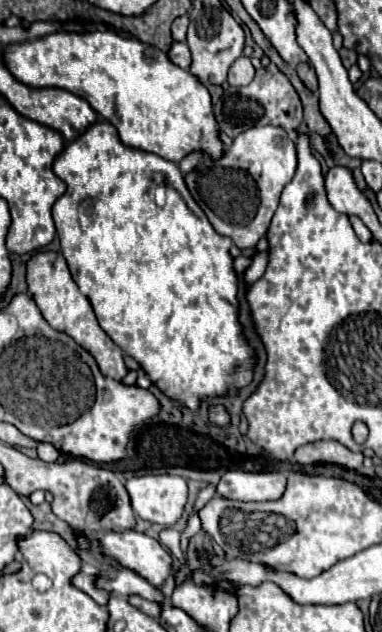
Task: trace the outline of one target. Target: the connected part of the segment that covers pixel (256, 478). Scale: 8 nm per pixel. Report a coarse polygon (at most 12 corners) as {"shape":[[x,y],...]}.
{"shape":[[227,470],[217,495],[273,501],[285,491],[281,471]]}

